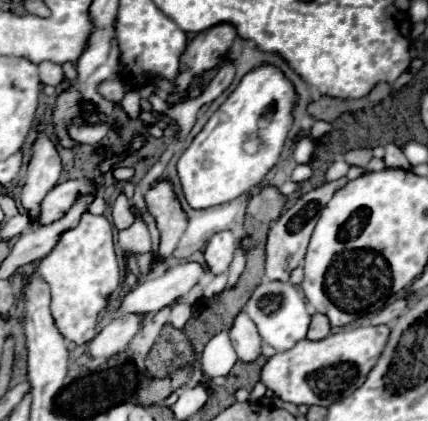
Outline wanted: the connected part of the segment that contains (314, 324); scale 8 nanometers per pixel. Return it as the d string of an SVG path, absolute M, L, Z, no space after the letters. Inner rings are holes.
M313 314L311 316L311 324L309 324L307 338L309 340L323 340L323 336L329 336L329 334L331 334L331 324L329 324L327 316Z

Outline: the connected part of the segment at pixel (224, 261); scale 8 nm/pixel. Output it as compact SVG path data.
M229 230L217 232L209 238L205 248L205 260L213 274L221 274L229 268L235 252L235 236Z

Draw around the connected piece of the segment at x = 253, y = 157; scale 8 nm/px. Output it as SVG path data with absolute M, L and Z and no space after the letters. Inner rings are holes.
M261 64L249 70L229 98L213 112L209 122L193 138L191 146L177 162L177 172L187 202L197 210L211 208L231 202L255 188L279 160L285 138L293 126L293 108L297 100L299 94L281 68L273 64ZM263 116L269 116L269 122L263 126L265 132L261 132ZM251 132L259 132L265 140L265 148L257 154L243 150L243 140Z

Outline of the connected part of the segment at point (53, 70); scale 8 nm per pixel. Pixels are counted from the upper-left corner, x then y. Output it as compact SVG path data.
M41 62L39 64L39 78L45 86L57 86L65 80L62 66L53 62Z

